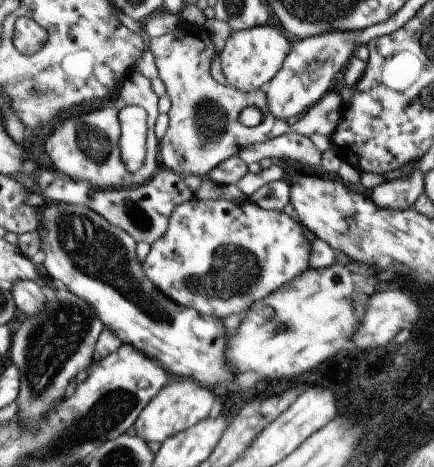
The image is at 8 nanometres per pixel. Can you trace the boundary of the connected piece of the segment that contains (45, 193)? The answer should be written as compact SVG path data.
M55 179L45 188L40 188L36 184L36 193L40 194L47 203L62 202L66 204L86 205L89 207L90 202L92 202L90 192L91 187L88 181L62 181Z

